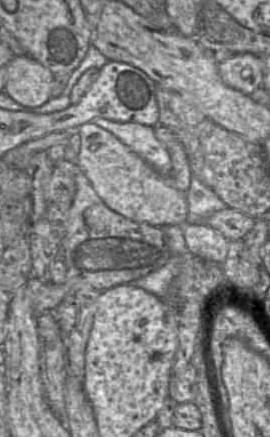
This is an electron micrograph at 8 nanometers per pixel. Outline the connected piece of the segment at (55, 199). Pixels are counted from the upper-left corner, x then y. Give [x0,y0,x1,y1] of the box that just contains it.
[26,159,169,379]

